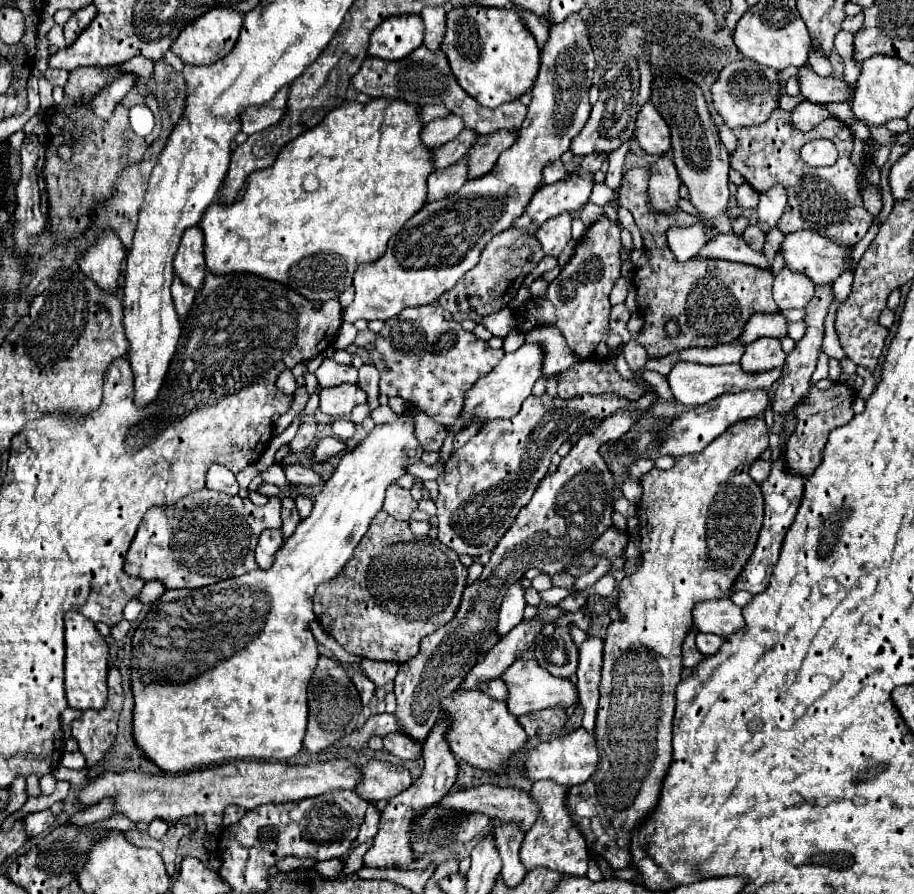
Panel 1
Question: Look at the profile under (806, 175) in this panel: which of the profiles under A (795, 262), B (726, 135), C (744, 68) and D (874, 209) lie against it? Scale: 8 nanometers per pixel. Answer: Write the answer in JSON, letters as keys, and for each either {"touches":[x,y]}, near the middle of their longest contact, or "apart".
{"A":{"touches":[820,235]},"B":{"touches":[737,142]},"C":{"touches":[757,123]},"D":{"touches":[865,207]}}

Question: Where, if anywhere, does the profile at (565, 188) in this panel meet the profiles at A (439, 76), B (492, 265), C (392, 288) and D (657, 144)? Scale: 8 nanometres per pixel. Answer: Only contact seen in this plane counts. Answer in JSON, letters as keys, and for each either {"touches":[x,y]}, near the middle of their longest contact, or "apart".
{"A":"apart","B":{"touches":[524,230]},"C":{"touches":[524,208]},"D":"apart"}

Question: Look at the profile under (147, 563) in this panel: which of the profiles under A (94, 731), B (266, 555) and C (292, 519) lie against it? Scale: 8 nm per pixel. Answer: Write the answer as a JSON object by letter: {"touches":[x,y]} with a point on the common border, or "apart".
{"A":"apart","B":{"touches":[257,543]},"C":{"touches":[280,513]}}

